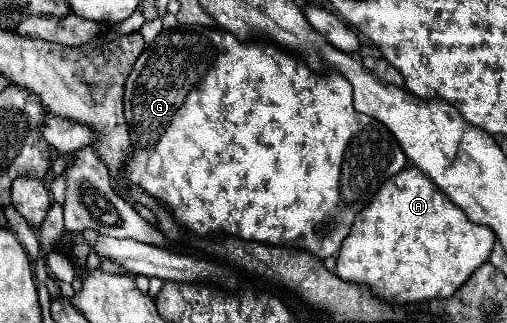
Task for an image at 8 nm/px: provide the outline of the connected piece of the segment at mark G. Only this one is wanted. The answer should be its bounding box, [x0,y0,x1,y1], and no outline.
[123,27,407,259]

